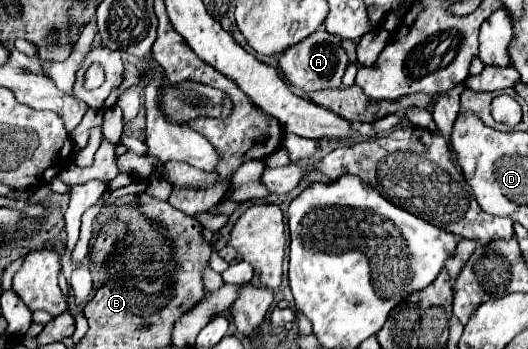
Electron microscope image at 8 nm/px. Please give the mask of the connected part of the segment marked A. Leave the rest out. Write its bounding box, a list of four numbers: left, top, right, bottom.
[280,31,348,93]

